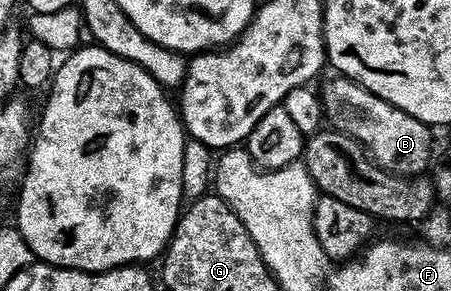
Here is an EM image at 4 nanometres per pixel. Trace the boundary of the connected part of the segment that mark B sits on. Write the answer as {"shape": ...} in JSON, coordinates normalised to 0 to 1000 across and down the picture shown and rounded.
{"shape":[[[756,254],[738,268],[743,275],[710,302],[710,368],[738,450],[763,454],[800,488],[823,550],[854,591],[911,608],[942,595],[956,574],[953,519],[962,509],[953,485],[956,430],[931,419],[931,405],[914,405],[914,392],[869,364],[869,351],[825,323],[785,275],[769,275]]]}

